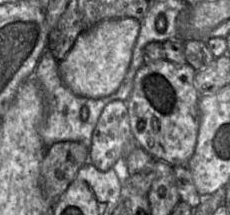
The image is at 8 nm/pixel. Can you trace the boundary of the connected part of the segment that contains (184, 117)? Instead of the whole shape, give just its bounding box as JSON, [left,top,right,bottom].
[125,59,200,166]

